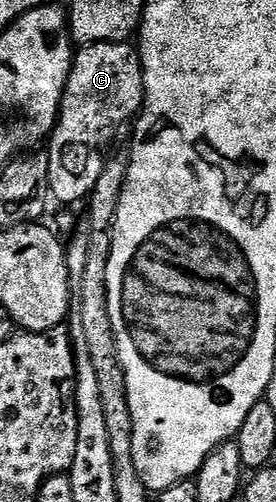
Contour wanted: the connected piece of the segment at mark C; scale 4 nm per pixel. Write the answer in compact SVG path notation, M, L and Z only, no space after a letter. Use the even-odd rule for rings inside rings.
M104 41L94 45L82 45L74 52L73 70L69 73L67 87L63 91L57 125L53 129L52 137L47 142L49 192L54 202L62 201L65 204L62 206L73 207L76 201L84 202L88 198L95 187L95 183L99 183L99 175L103 175L103 167L107 160L105 148L108 147L109 141L115 140L117 132L125 124L128 126L131 119L140 114L144 103L143 67L136 44L129 41Z

